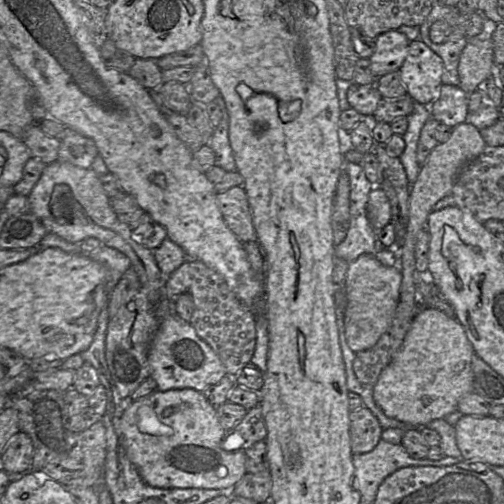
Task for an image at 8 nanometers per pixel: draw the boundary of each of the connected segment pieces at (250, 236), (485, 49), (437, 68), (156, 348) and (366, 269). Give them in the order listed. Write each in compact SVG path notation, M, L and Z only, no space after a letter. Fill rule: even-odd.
M234 186L217 193L216 200L228 228L242 242L257 241L252 214L243 186Z
M490 28L468 40L460 55L458 74L459 87L469 95L482 81L495 75L495 63Z
M422 40L410 42L407 57L399 69L407 94L423 105L431 105L442 86L444 62Z
M176 311L162 319L148 351L150 377L157 383L157 390L193 388L203 392L227 375L225 366L211 346L198 336L189 321L180 318Z
M362 254L348 264L343 283L346 295L345 337L355 353L374 346L391 324L399 303L401 280L398 268L383 265L374 254Z

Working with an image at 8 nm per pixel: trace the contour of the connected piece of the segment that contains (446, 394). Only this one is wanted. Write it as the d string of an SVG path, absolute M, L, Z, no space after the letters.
M422 307L415 315L401 348L395 354L388 366L382 370L376 384L374 385L373 399L387 417L396 419L413 427L426 427L429 422L436 419L445 418L450 413L458 410L457 405L460 398L473 391L473 373L471 361L474 353L475 351L467 339L463 326L455 317L449 317L440 309L434 307Z

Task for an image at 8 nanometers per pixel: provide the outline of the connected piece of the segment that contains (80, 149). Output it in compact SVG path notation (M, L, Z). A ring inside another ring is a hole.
M65 128L64 138L60 141L58 161L69 162L82 169L90 169L98 155L98 148L91 138L85 137L71 128Z

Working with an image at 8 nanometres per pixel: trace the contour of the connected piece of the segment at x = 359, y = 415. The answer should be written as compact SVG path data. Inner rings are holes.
M365 406L350 412L350 443L352 454L373 450L382 438L383 428L376 416Z

